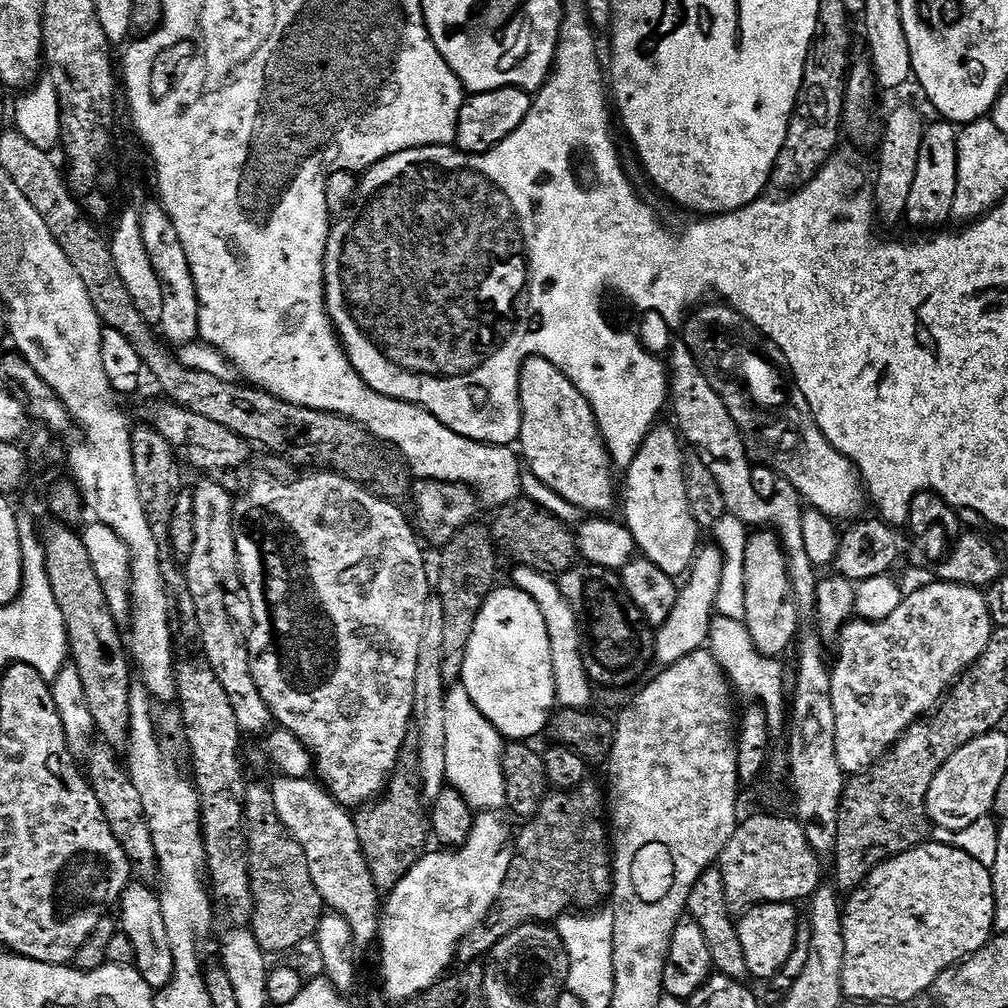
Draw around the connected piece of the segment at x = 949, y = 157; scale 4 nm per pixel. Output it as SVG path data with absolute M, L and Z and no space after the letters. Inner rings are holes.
M951 122L939 123L929 123L924 129L918 171L906 211L906 219L920 228L936 228L953 219L954 194L958 190L958 128Z

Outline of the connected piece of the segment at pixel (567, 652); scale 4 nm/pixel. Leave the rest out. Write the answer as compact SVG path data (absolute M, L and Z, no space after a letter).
M517 567L511 583L520 588L542 610L542 618L546 618L546 630L550 634L550 654L552 655L552 669L554 670L554 686L556 687L556 702L560 708L587 709L592 700L594 685L588 679L584 665L584 653L580 650L580 627L576 621L574 610L564 601L564 595L559 583L553 577L544 576L529 568Z

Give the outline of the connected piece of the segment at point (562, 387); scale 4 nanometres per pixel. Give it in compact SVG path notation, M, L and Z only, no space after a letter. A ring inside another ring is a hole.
M530 356L520 367L520 439L519 451L526 461L527 471L537 476L550 490L565 499L573 509L588 512L584 514L608 514L618 504L618 484L612 477L614 465L608 455L608 446L600 434L600 425L592 412L588 400L552 361L542 356Z

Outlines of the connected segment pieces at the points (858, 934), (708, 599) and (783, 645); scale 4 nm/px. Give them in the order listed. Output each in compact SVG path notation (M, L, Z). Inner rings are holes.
M929 842L919 844L912 852L904 852L900 856L894 856L885 859L885 876L879 876L872 872L865 882L864 888L860 888L853 894L849 904L847 901L844 913L844 941L846 942L846 954L844 955L844 994L849 1001L851 1000L881 1000L884 1004L904 1004L907 1000L912 1000L915 996L920 996L924 991L931 989L939 981L940 977L945 975L946 970L952 970L957 967L958 962L963 962L972 956L975 952L980 952L988 947L988 941L994 935L996 927L996 899L994 898L994 882L992 881L992 869L982 866L970 854L966 854L957 848L951 848L945 844ZM940 892L940 904L935 900L935 896Z
M701 547L692 561L690 571L679 589L674 610L670 610L670 618L656 632L656 660L667 666L686 658L686 654L701 651L707 645L708 631L716 612L716 599L722 586L724 570L724 554L719 547Z
M756 530L749 535L748 545L744 551L744 585L746 618L743 624L750 630L754 646L764 656L783 657L783 652L791 644L793 647L801 631L802 613L796 607L796 596L792 593L788 554L784 551L775 531Z

